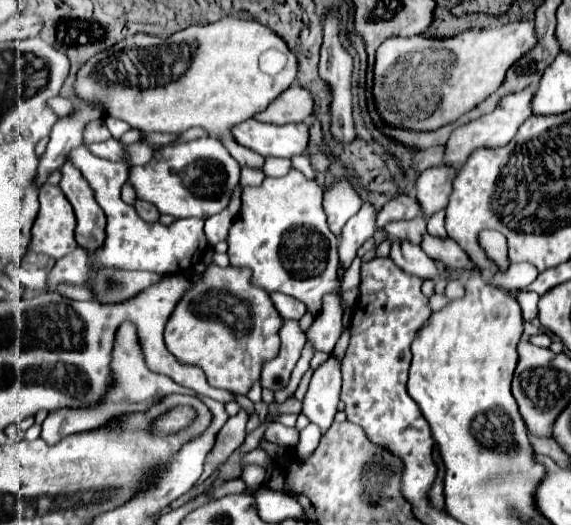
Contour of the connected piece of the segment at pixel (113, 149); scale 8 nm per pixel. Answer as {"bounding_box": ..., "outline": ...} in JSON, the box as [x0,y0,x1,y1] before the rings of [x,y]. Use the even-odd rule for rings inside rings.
{"bounding_box":[87,139,125,161],"outline":[[[117,139],[102,143],[93,143],[87,146],[91,152],[97,152],[97,157],[111,159],[111,161],[125,161],[125,151],[123,145]]]}

